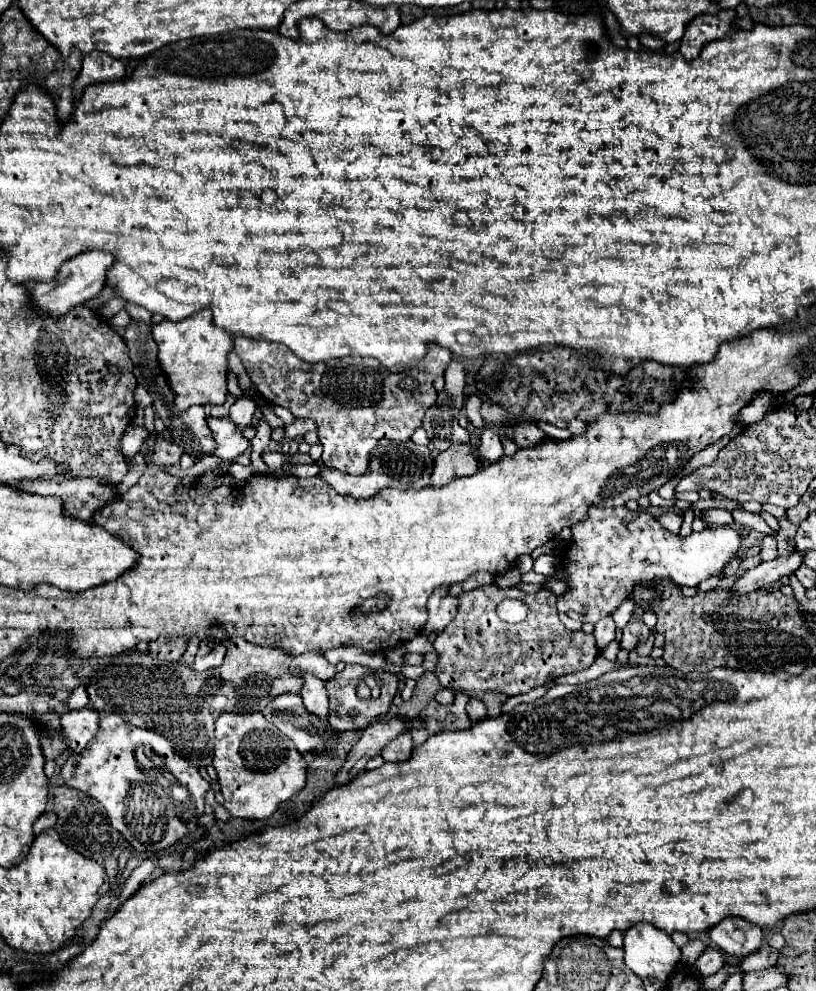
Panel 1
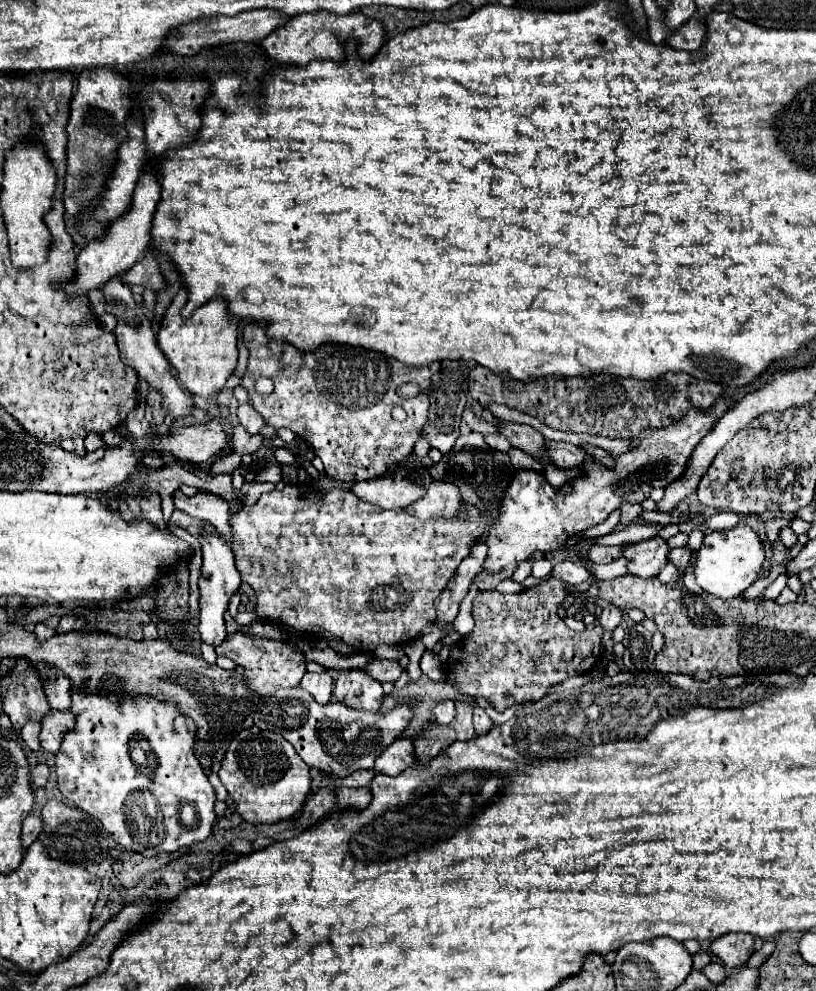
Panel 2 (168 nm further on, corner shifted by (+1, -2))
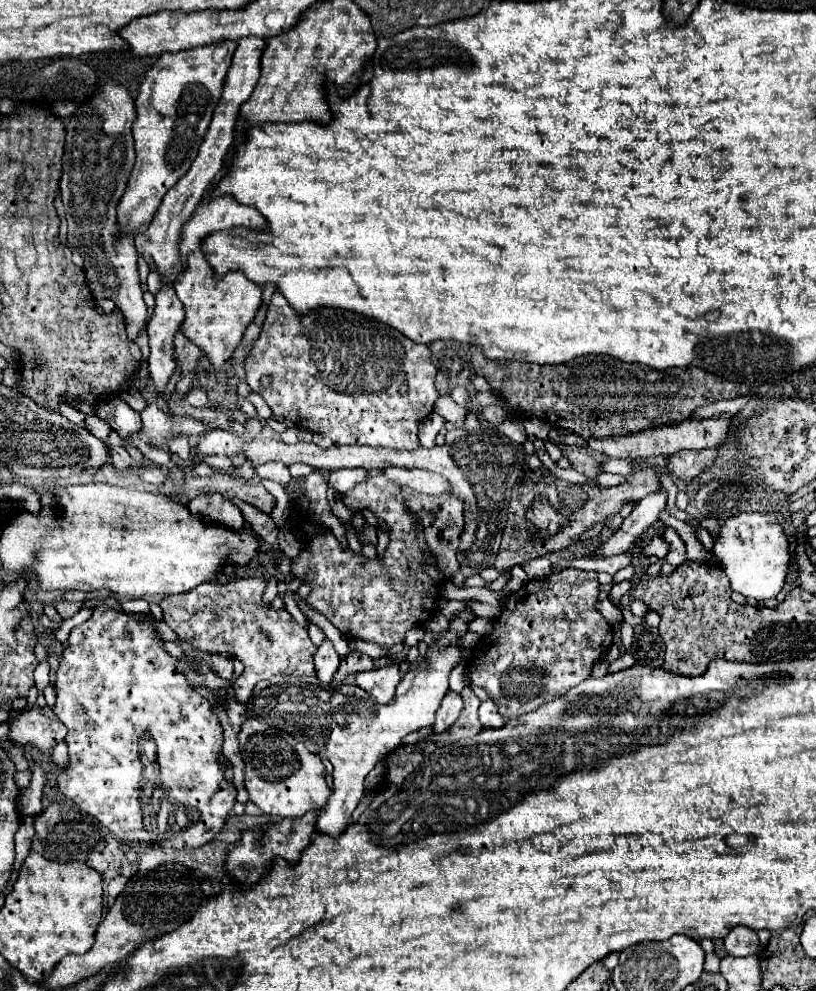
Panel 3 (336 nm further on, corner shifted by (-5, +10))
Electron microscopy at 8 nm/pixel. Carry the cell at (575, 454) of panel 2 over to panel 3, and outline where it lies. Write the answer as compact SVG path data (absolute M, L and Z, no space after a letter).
M721 413L711 419L691 419L691 421L681 421L679 425L663 425L657 429L645 429L627 437L597 437L589 439L589 447L597 453L603 453L607 457L619 457L619 459L631 459L631 457L653 457L653 455L675 455L681 449L713 449L717 447L725 437L727 437L727 427L729 427L731 415Z

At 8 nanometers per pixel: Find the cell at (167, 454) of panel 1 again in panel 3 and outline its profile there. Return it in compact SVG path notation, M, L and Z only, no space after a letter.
M179 331L175 335L175 363L181 367L179 369L181 377L189 375L195 369L199 357L201 357L201 353L197 351L197 347L193 347L193 343L189 343L189 339L185 339Z

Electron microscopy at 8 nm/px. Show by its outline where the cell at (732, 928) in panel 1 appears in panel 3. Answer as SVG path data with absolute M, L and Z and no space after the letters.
M733 927L733 931L729 931L729 935L725 937L725 949L733 957L755 955L759 949L757 933L749 927Z

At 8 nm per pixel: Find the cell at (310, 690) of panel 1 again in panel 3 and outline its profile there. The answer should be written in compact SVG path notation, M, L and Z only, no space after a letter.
M323 643L319 647L319 651L315 653L315 673L317 673L317 679L323 681L323 683L331 683L333 675L339 669L339 663L341 663L341 657L333 649L333 645L331 643Z

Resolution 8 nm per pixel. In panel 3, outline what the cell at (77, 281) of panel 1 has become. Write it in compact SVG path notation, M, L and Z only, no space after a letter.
M215 43L215 45L203 45L179 53L163 53L145 73L139 95L135 99L137 105L137 119L133 123L133 135L135 135L135 151L137 161L133 165L133 171L127 181L127 191L123 193L119 205L117 205L117 231L121 235L131 233L137 235L141 227L147 227L153 221L153 215L165 197L165 193L189 171L193 159L197 157L197 149L203 141L203 135L211 123L211 115L221 99L223 83L227 69L231 65L231 57L237 43Z

